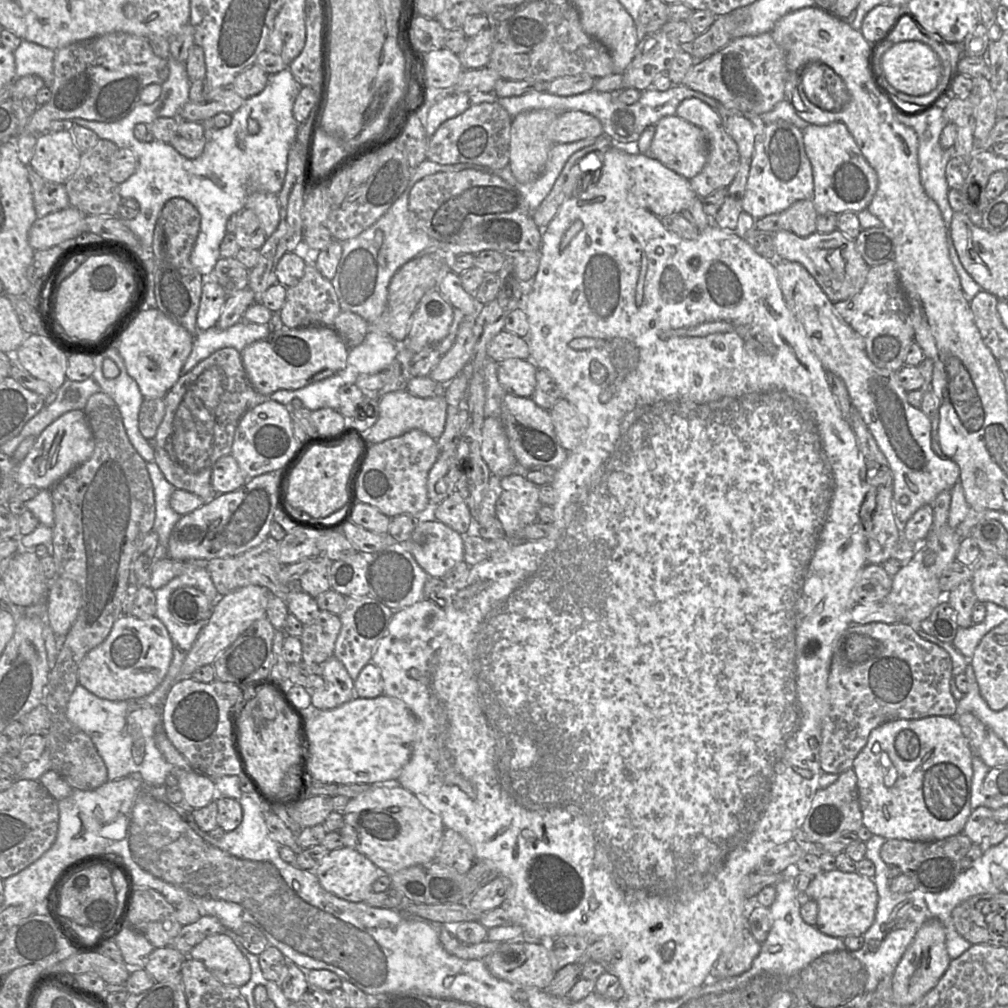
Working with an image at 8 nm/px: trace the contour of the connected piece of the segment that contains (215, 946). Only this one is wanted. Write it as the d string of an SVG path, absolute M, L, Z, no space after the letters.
M226 933L213 934L192 948L188 957L201 961L225 985L241 987L251 977L251 966Z

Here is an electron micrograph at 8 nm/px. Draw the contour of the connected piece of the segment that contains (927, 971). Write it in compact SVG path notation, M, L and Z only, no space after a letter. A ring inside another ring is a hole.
M936 918L927 920L917 931L893 973L892 987L895 1003L908 1006L919 1002L938 983L950 961L943 925Z

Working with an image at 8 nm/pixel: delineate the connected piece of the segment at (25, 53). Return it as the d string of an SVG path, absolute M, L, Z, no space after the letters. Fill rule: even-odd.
M22 40L20 45L13 51L13 54L16 77L37 75L44 80L45 87L50 88L54 78L53 60L55 50Z

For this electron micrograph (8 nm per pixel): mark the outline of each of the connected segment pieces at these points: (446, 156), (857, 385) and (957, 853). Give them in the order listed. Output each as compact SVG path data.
M497 102L471 105L462 114L443 122L428 138L426 159L441 165L471 163L489 170L509 165L510 129L513 117Z
M775 260L776 274L783 297L788 308L798 320L807 341L821 361L826 372L837 375L844 382L851 405L859 412L861 418L873 436L877 446L885 456L893 475L893 508L898 523L906 523L922 506L931 504L937 495L950 491L959 481L959 467L951 459L937 455L932 449L932 421L907 400L907 392L900 385L896 371L878 368L867 356L863 338L848 325L835 311L834 304L818 285L807 269L797 263Z
M963 833L937 841L889 839L882 845L880 856L887 865L898 866L903 874L910 876L916 887L936 893L949 888L963 871L961 861L971 846L971 840Z

